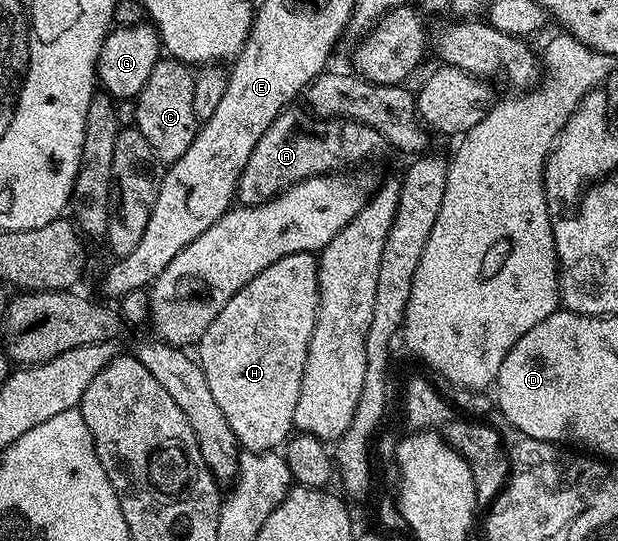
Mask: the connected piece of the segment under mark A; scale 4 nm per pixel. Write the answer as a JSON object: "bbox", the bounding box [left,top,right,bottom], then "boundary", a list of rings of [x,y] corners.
{"bbox":[237,109,385,207],"boundary":[[[285,109],[278,115],[273,121],[273,125],[269,125],[269,129],[265,129],[261,141],[257,141],[253,153],[249,153],[249,161],[239,178],[239,190],[237,192],[238,202],[242,206],[256,207],[266,203],[269,199],[275,198],[280,191],[291,187],[294,183],[300,183],[301,180],[314,175],[339,173],[344,168],[354,168],[351,167],[354,163],[359,163],[362,159],[377,154],[381,149],[384,150],[385,144],[381,133],[377,133],[377,129],[373,129],[369,125],[358,123],[356,119],[324,119],[316,117],[306,110],[303,110],[304,112],[291,110],[295,109]]]}

